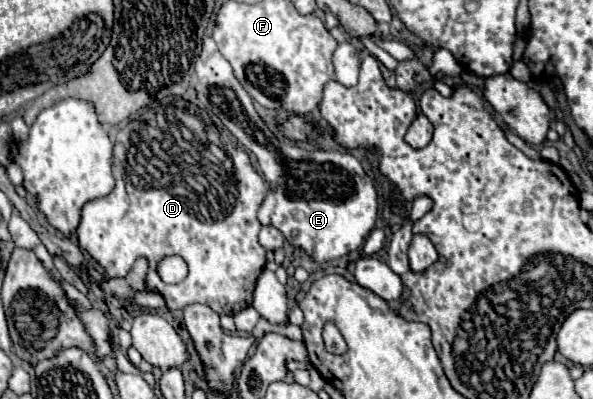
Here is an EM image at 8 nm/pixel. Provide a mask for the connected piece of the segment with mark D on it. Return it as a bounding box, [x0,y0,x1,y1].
[76,98,266,314]

